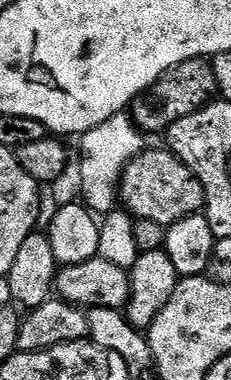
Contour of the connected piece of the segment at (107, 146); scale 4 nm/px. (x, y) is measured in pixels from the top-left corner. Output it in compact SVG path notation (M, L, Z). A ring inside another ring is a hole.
M122 113L107 117L103 125L95 125L87 134L80 136L81 156L79 162L83 169L83 189L81 199L89 211L104 217L119 203L121 178L127 165L138 153L146 150L146 136L133 123L128 114Z

